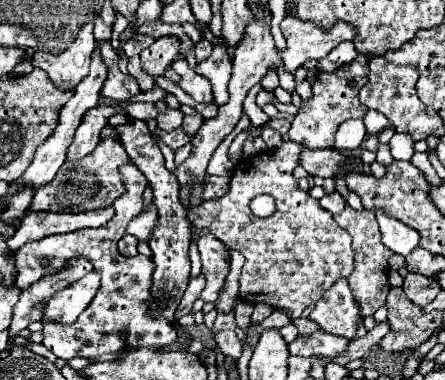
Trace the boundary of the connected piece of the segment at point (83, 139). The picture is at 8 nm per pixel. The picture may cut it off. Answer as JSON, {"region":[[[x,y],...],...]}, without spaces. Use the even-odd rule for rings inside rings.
{"region":[[[95,106],[95,108],[87,110],[75,132],[71,152],[67,152],[67,158],[79,160],[79,158],[91,154],[99,144],[101,130],[105,126],[109,126],[109,118],[115,116],[116,113],[126,114],[126,111],[120,106]]]}

